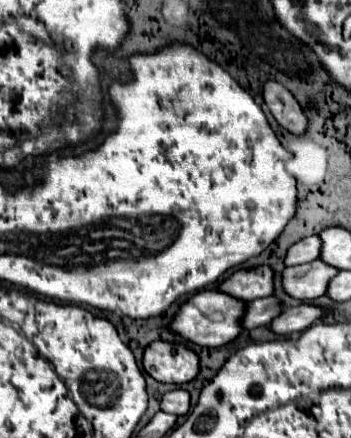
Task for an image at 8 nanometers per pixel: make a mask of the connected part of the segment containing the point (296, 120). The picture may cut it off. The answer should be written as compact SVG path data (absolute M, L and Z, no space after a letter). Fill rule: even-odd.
M267 81L267 85L263 85L263 99L265 105L269 107L271 115L277 119L277 123L281 127L285 127L291 133L301 135L307 127L307 117L301 109L301 105L295 101L295 97L279 83L275 81Z

